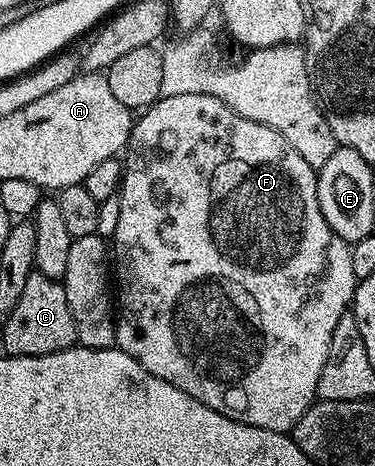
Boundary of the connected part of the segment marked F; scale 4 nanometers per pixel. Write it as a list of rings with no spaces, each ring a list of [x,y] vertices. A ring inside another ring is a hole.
[[[208,93],[161,97],[143,110],[135,118],[122,164],[124,180],[118,192],[118,227],[110,239],[114,246],[114,277],[120,280],[116,345],[126,355],[138,359],[150,375],[174,383],[174,387],[186,391],[186,395],[198,399],[198,403],[244,425],[288,433],[317,400],[318,375],[322,375],[322,367],[326,367],[334,327],[338,327],[338,319],[349,312],[358,284],[354,266],[350,264],[350,245],[331,230],[319,209],[317,170],[312,169],[310,163],[306,163],[306,159],[302,159],[302,155],[274,131],[274,127],[238,115]]]

